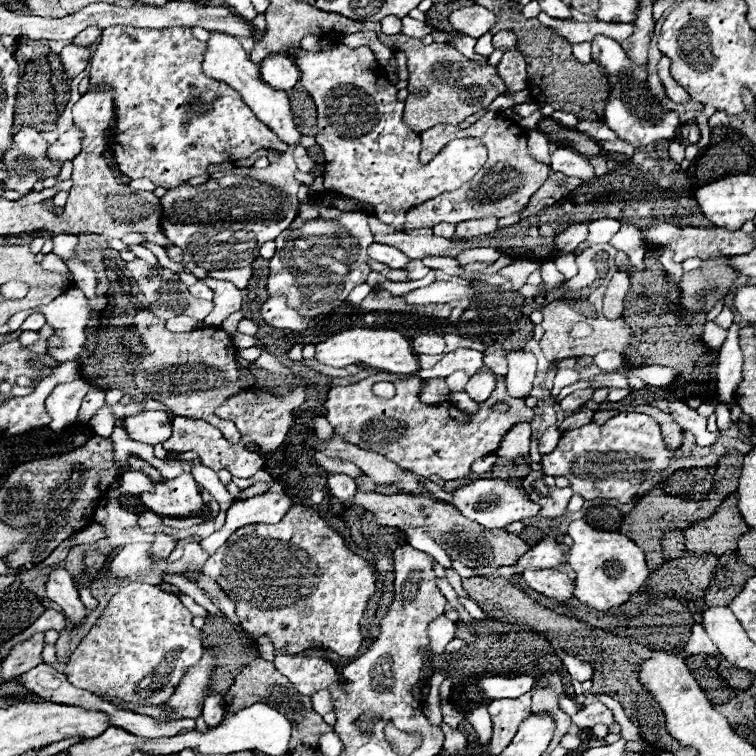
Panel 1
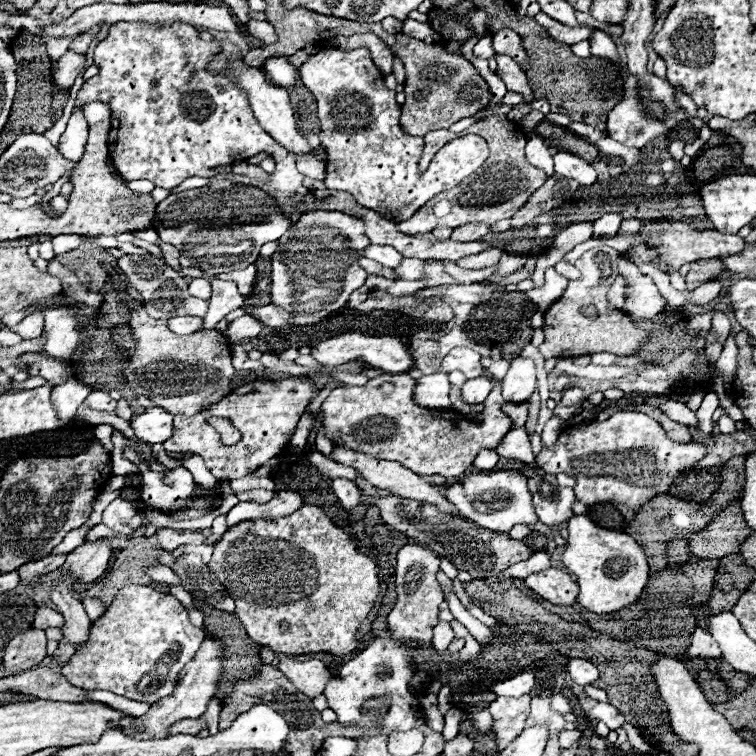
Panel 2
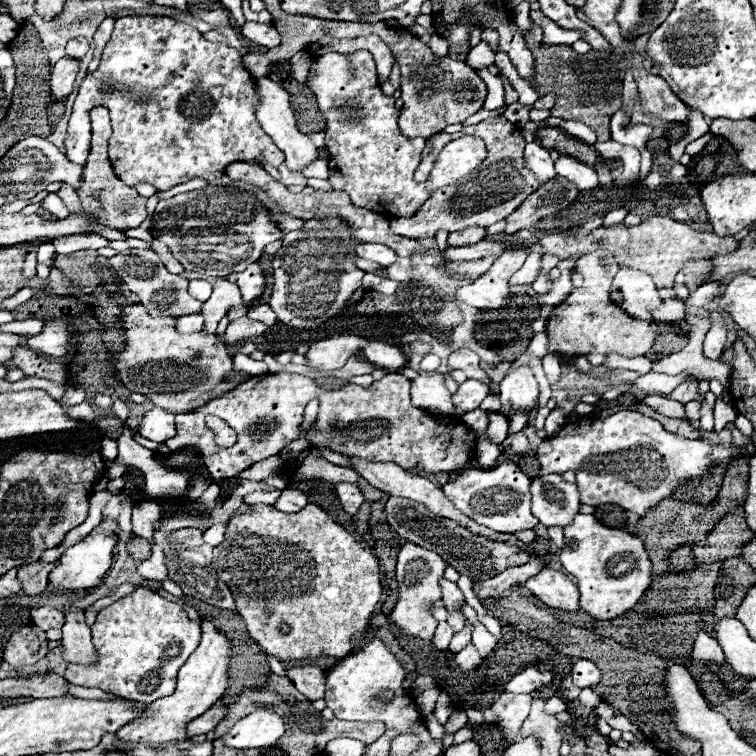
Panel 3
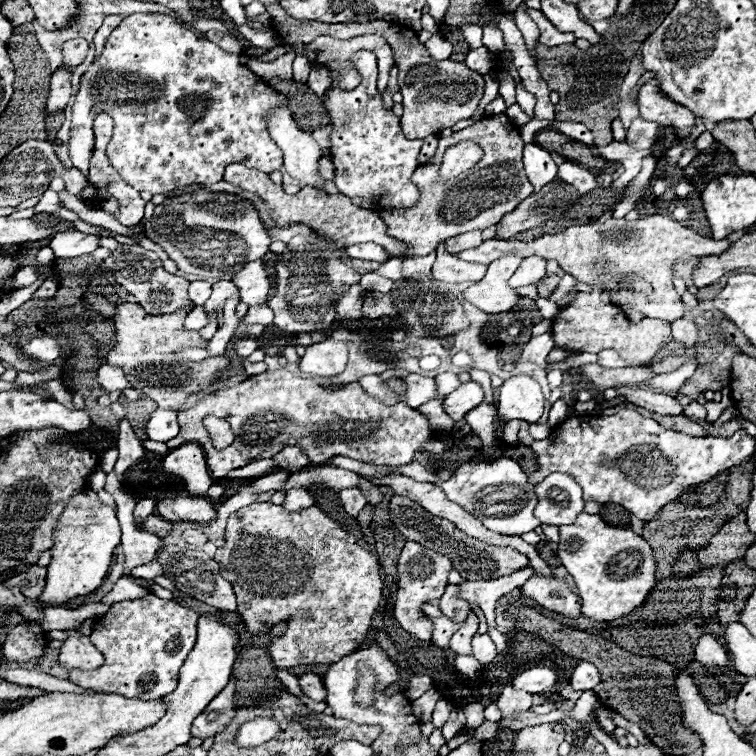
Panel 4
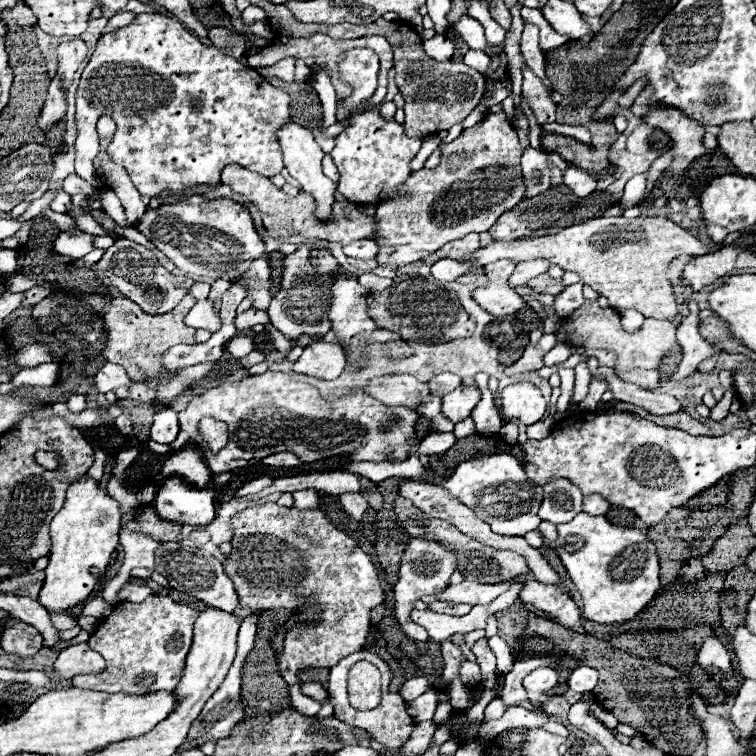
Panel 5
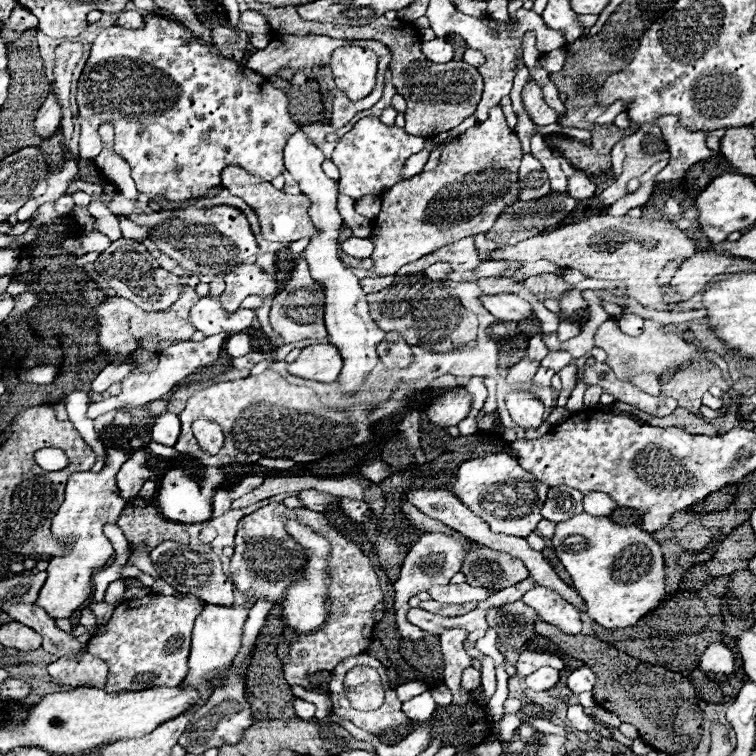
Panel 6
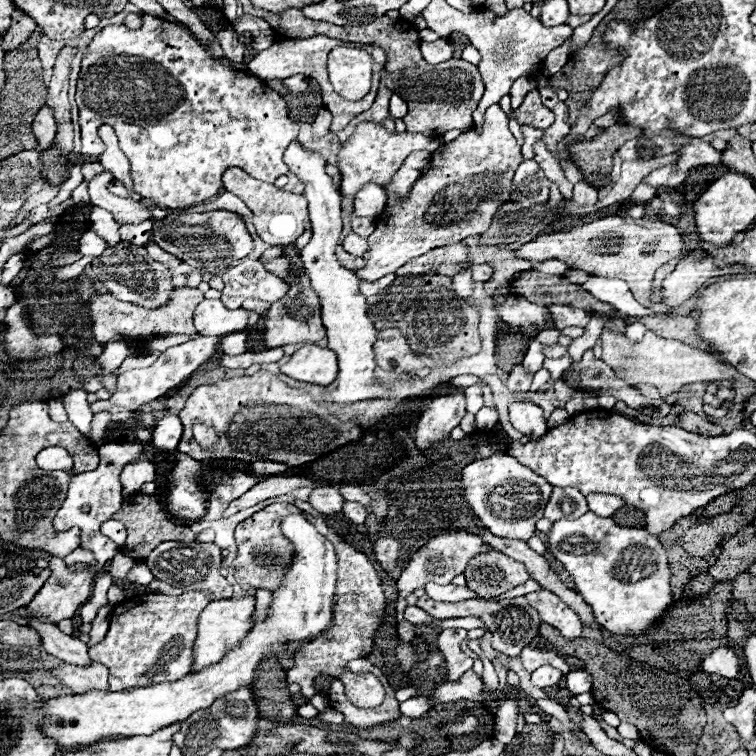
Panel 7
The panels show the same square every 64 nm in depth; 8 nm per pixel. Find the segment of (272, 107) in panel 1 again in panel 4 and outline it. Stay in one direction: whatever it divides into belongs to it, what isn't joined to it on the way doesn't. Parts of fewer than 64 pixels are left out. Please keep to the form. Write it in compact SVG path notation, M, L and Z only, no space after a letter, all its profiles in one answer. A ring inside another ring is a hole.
M288 106L276 108L268 116L268 132L278 148L284 152L284 168L286 172L300 180L304 186L312 186L316 190L324 190L324 178L318 174L318 160L322 158L322 148L310 136L296 126L292 120Z

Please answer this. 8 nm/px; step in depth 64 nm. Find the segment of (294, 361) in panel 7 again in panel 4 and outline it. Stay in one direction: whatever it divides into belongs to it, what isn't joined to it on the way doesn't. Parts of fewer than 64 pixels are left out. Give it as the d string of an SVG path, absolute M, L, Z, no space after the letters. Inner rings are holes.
M324 340L306 348L306 354L300 358L298 368L312 376L332 378L344 372L348 358L348 342Z

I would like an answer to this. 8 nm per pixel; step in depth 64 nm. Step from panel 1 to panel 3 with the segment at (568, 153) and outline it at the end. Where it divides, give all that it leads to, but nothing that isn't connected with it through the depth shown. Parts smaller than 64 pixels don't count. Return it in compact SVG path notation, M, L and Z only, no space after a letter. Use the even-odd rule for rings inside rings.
M560 156L556 160L556 172L558 176L574 182L578 190L592 190L598 186L596 170L592 166L586 166L584 162L578 162L572 156Z

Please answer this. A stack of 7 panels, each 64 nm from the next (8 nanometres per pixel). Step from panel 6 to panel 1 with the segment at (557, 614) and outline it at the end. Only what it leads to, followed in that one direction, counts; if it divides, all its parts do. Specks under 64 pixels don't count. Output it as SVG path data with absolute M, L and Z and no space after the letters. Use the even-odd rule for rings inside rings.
M554 568L526 570L522 574L522 578L532 590L544 594L546 598L566 602L574 596L574 582L568 578L566 572L560 572L560 570L554 570Z

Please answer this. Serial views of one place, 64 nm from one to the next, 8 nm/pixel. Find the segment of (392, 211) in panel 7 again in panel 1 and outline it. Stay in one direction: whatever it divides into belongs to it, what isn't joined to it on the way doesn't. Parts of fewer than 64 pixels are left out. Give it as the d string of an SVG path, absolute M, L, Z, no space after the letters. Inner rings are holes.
M488 112L482 116L476 124L458 130L450 124L434 126L426 132L422 132L422 152L420 162L430 162L450 140L462 138L462 136L476 136L484 140L488 148L488 162L482 166L482 170L462 188L454 192L440 194L416 208L412 208L406 214L406 224L402 230L416 230L416 228L434 228L436 224L448 222L448 224L460 224L464 220L474 220L480 216L496 216L504 218L514 212L520 212L526 208L530 196L544 184L544 180L552 174L552 170L546 164L538 164L534 158L528 156L526 146L526 132L514 122L504 118L500 112Z

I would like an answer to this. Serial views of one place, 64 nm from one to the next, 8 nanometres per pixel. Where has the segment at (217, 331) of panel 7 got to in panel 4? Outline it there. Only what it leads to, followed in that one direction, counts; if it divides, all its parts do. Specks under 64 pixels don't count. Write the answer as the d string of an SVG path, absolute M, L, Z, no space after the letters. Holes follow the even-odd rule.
M262 304L262 306L250 306L248 314L242 318L242 324L262 324L262 326L268 326L272 324L274 320L274 312ZM194 306L194 308L188 312L186 320L184 320L184 328L186 328L186 330L200 330L200 328L204 328L206 324L208 324L208 314L206 314L204 306Z

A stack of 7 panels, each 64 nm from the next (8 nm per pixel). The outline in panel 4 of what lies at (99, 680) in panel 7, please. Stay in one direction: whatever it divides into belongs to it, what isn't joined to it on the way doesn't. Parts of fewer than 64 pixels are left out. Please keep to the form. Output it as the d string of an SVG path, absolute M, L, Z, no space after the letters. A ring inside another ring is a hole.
M80 628L68 630L72 634L68 636L68 640L64 640L64 646L60 650L60 666L66 672L72 672L72 668L80 670L100 668L100 664L104 664L104 656L90 644L88 636L80 636L78 630Z

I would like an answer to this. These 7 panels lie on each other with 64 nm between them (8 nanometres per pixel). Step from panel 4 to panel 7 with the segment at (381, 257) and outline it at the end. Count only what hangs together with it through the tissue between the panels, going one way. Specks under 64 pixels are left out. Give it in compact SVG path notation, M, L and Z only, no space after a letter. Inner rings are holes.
M350 232L350 234L344 238L342 246L344 246L346 252L350 252L350 254L354 254L354 256L364 256L364 252L368 250L366 238L362 238L362 236L354 234L354 232Z

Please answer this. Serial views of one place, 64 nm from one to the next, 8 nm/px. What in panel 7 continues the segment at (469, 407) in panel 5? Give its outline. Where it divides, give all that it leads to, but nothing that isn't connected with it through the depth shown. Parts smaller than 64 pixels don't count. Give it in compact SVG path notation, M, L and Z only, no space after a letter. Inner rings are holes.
M450 394L434 398L422 412L416 430L416 448L420 452L430 450L438 442L450 436L464 416L464 394Z

